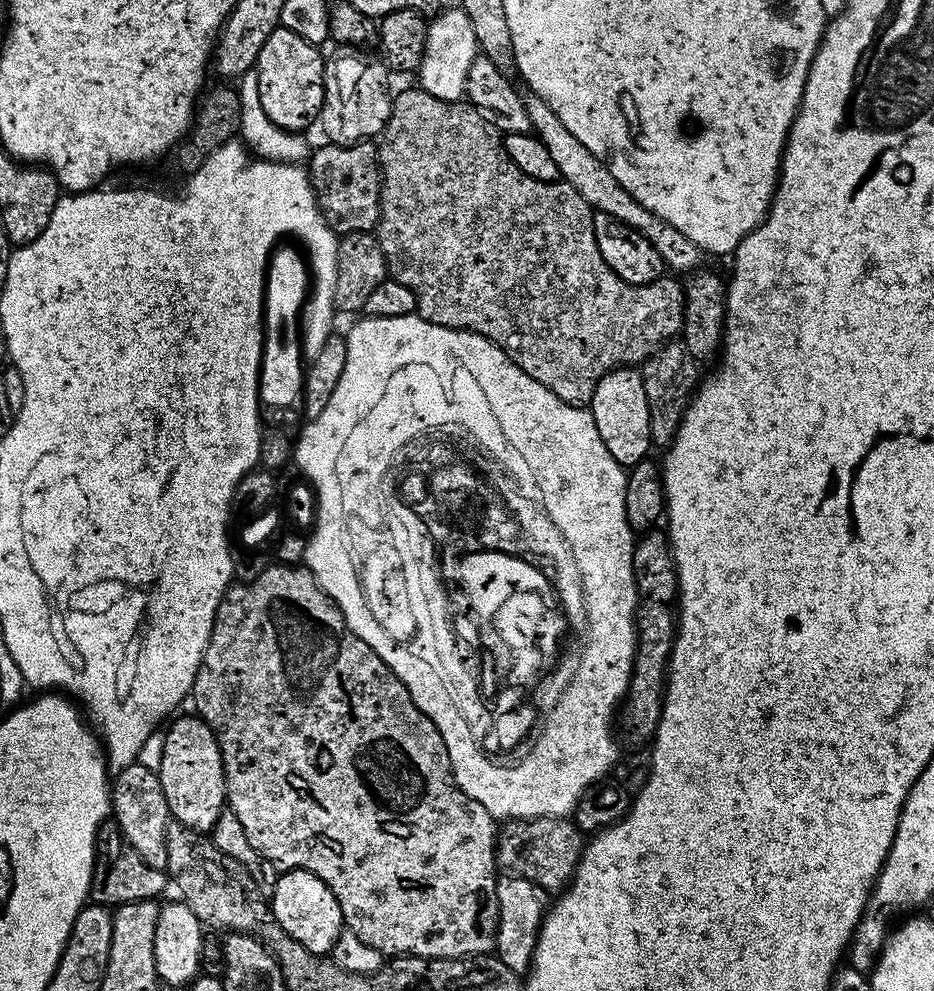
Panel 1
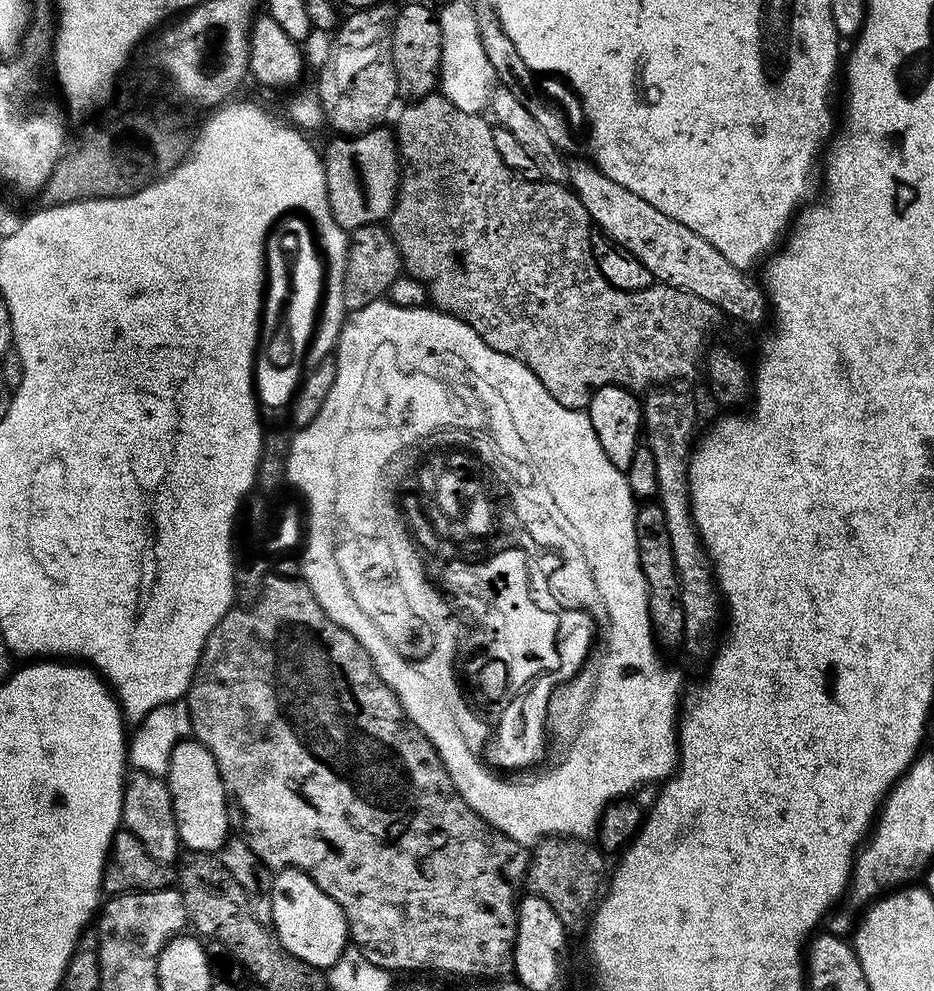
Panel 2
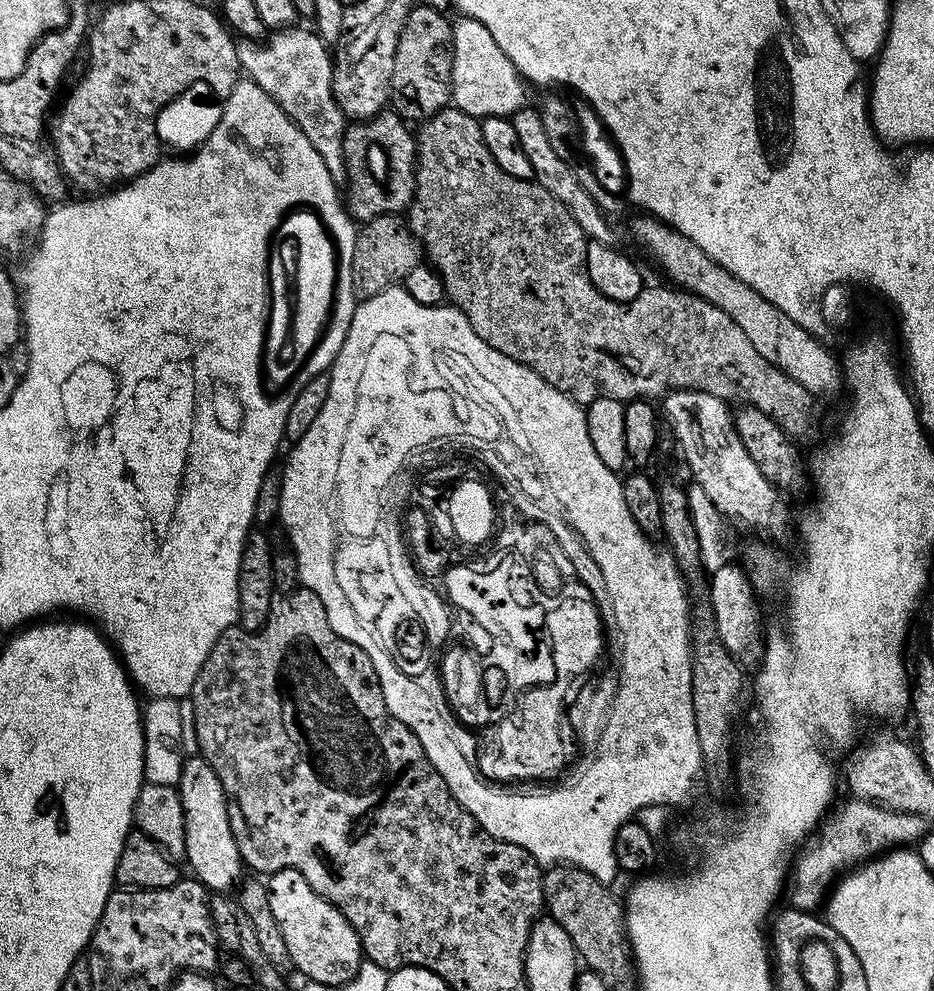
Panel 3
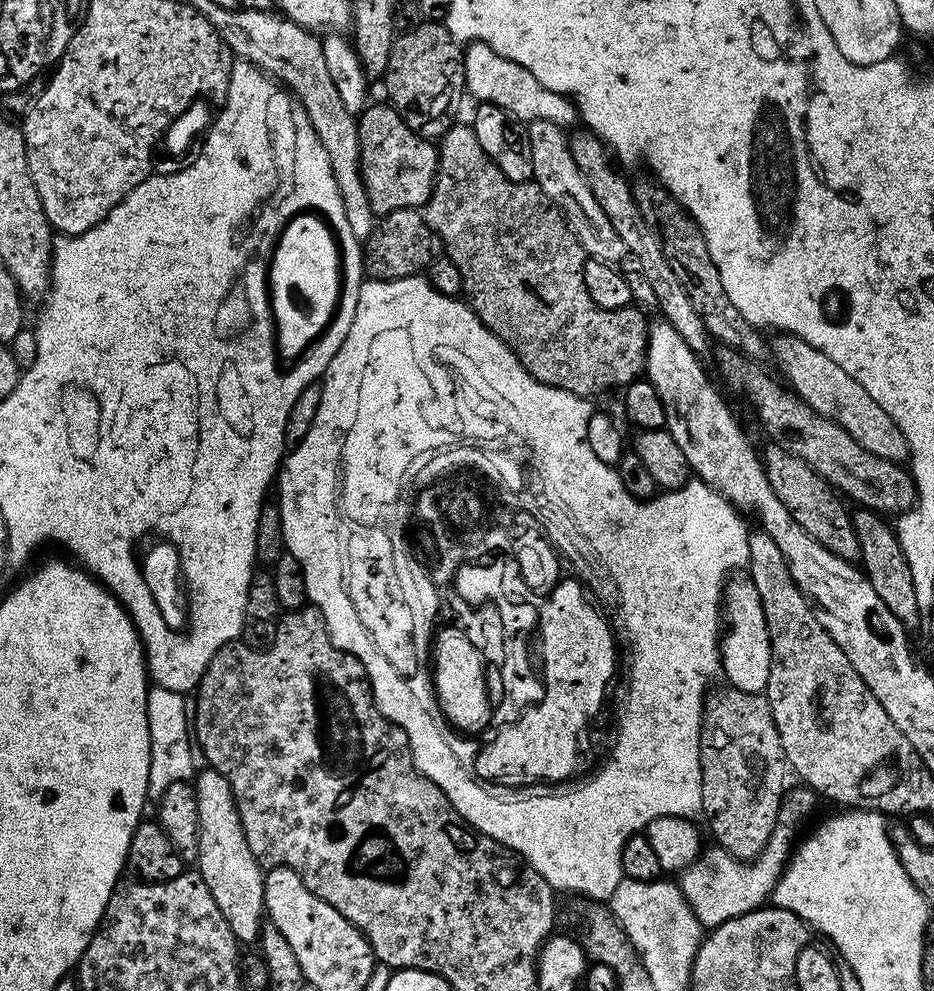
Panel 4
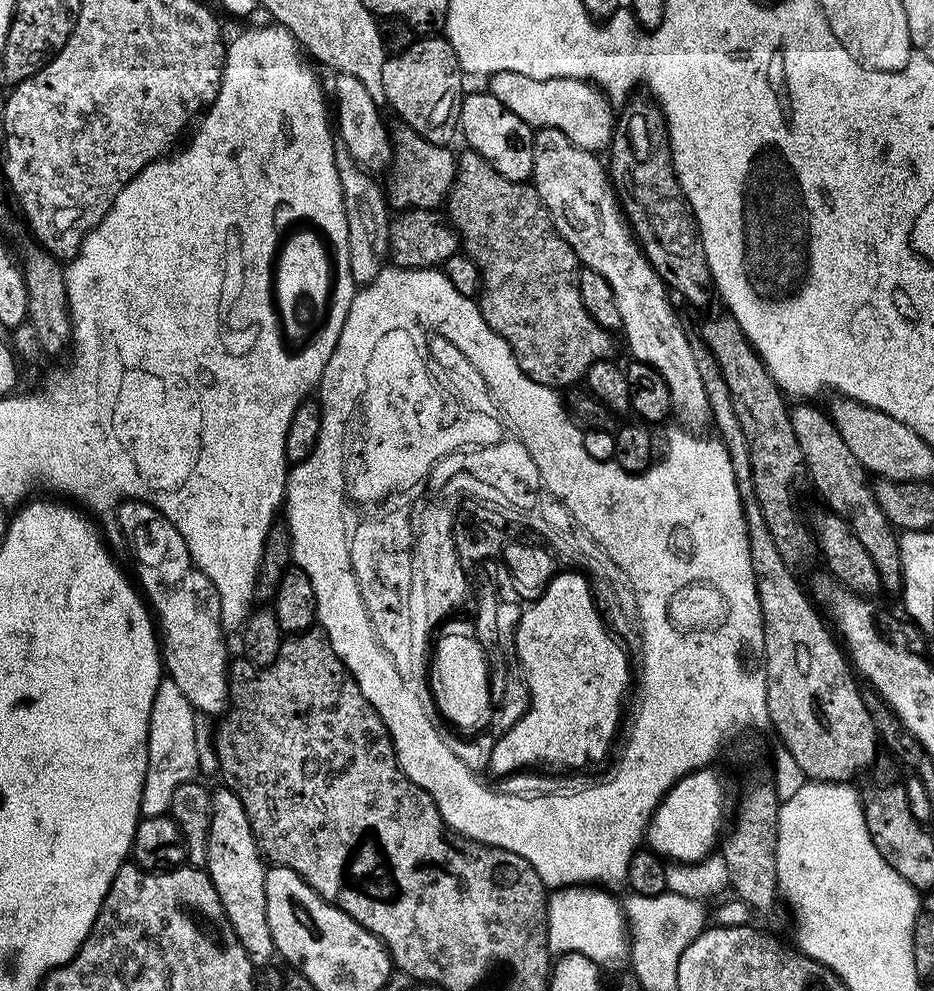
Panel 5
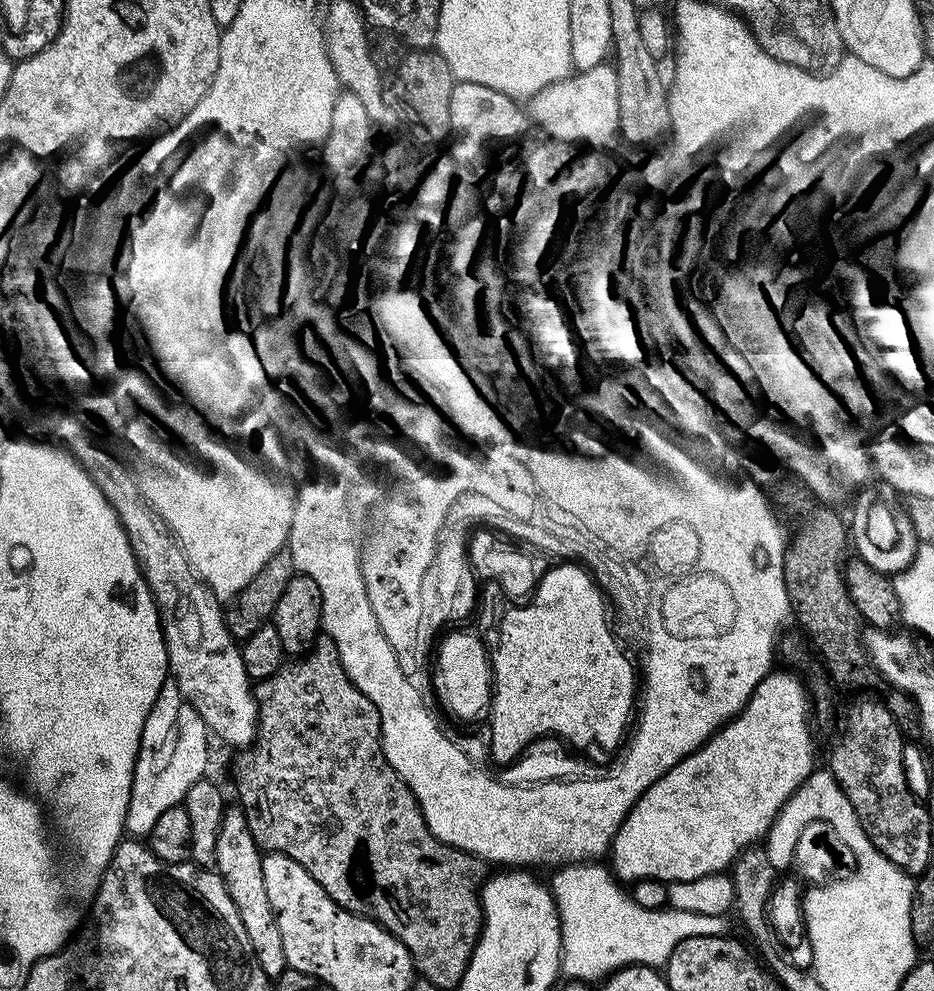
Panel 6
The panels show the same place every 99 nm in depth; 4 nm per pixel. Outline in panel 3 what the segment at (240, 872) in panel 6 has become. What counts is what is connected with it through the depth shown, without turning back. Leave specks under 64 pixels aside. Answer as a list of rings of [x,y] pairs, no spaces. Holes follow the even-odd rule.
[[[199,754],[189,755],[182,766],[178,787],[186,818],[186,864],[192,867],[191,875],[213,893],[231,893],[228,891],[241,883],[242,861],[238,842],[230,830],[228,799],[218,774],[214,774],[214,766]]]

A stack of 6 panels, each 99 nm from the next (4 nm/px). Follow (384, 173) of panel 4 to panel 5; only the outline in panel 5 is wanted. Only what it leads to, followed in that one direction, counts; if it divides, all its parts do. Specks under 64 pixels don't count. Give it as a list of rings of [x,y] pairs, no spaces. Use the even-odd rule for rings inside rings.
[[[407,126],[392,128],[390,132],[390,167],[387,169],[388,188],[386,184],[386,199],[393,209],[411,210],[422,208],[436,210],[447,201],[448,191],[452,189],[452,183],[456,177],[457,157],[452,156],[452,148],[443,144],[431,144],[427,136],[420,136],[415,130]]]

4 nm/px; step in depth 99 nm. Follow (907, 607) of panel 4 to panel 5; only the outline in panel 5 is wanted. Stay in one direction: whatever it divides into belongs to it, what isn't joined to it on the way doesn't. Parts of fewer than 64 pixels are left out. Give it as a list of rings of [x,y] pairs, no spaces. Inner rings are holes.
[[[800,400],[793,403],[788,411],[795,438],[802,450],[807,477],[810,476],[817,492],[826,502],[825,507],[843,517],[850,524],[852,532],[857,534],[862,546],[870,552],[874,566],[878,567],[881,587],[886,592],[899,593],[903,589],[904,579],[897,531],[882,513],[867,472],[854,458],[854,454],[850,453],[846,442],[842,441],[831,417],[810,404],[813,403]]]

